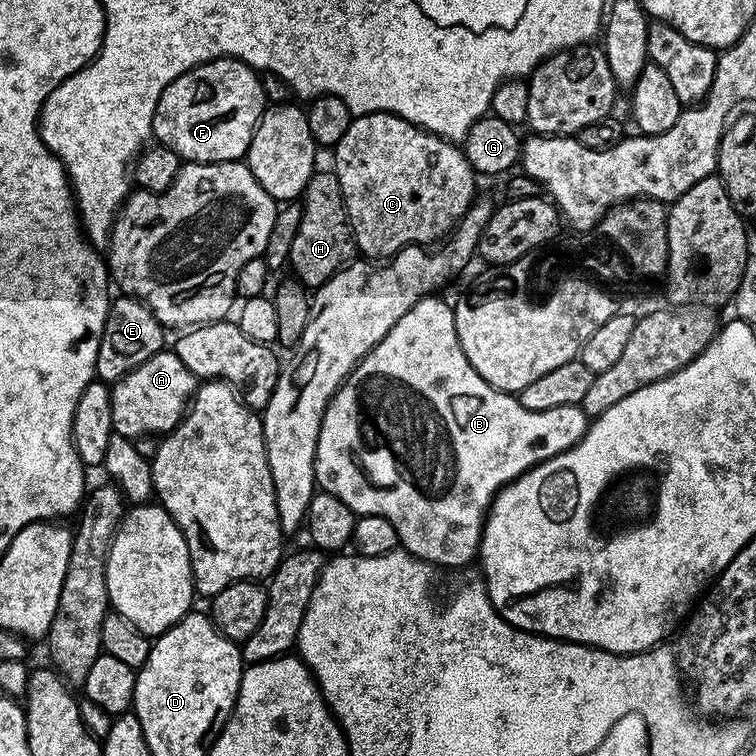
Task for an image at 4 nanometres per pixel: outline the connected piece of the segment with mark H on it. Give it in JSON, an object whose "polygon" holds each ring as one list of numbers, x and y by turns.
{"polygon":[[335,171,313,172,304,188,302,220,298,226,298,234,294,234,294,242,290,246,287,263,290,269,292,268,291,275,308,290,321,288,333,274,349,263,357,252,356,240,352,236,352,223,348,221,348,211,344,205,342,186]]}

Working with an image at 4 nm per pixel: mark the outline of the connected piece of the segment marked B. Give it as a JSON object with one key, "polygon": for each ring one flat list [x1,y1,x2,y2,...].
{"polygon":[[433,294,422,298,394,326,390,326,390,334,378,342,378,346,370,349,356,364,348,377,345,378,340,389,332,396,332,401,326,406,322,426,318,430,318,446,316,447,316,482,323,491,337,496,357,516,378,514,390,522,394,522,394,530,398,530,399,547,420,560,426,560,433,566,445,564,448,568,460,568,477,559,480,551,480,539,484,533,484,522,492,499,510,481,518,479,523,472,528,472,534,465,541,464,543,460,554,458,566,450,570,450,584,437,588,430,590,417,588,417,579,404,574,406,554,406,554,410,531,412,522,406,515,395,499,392,492,388,474,366,462,354,462,346,458,342,456,323,454,322,454,308,451,303,439,300,439,295]]}

